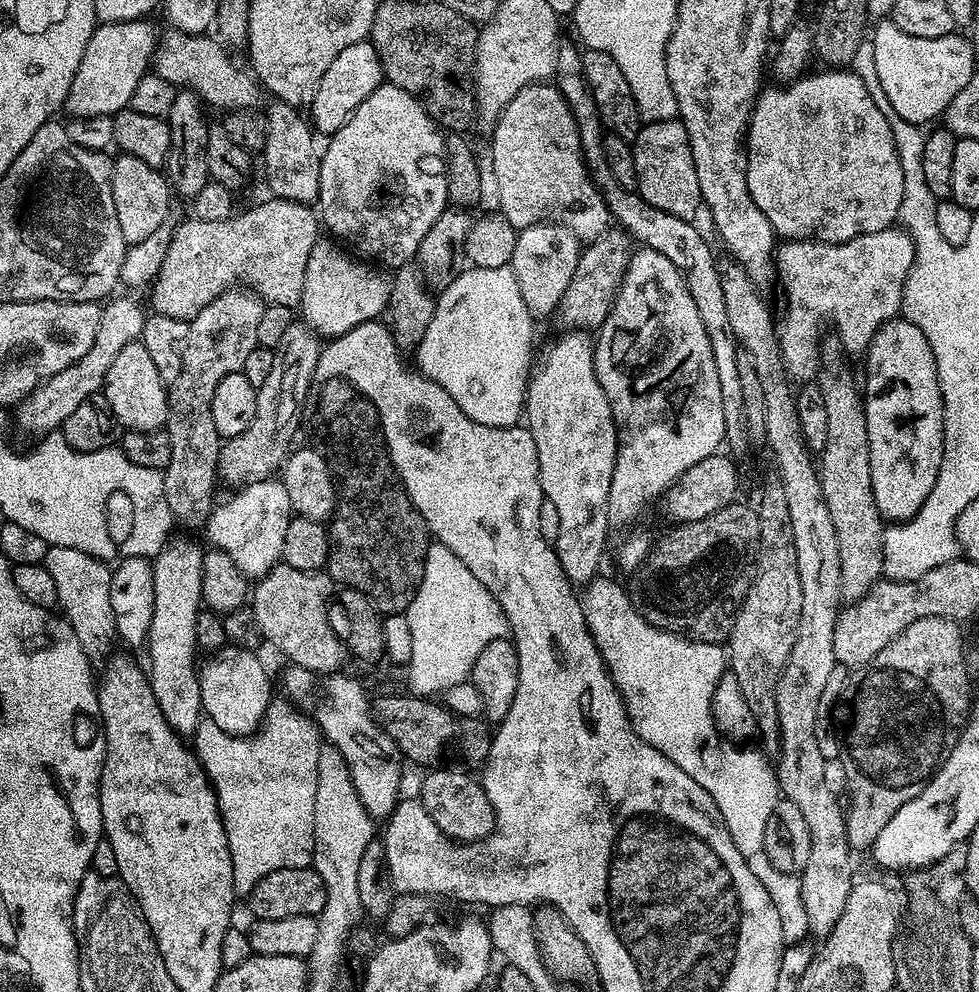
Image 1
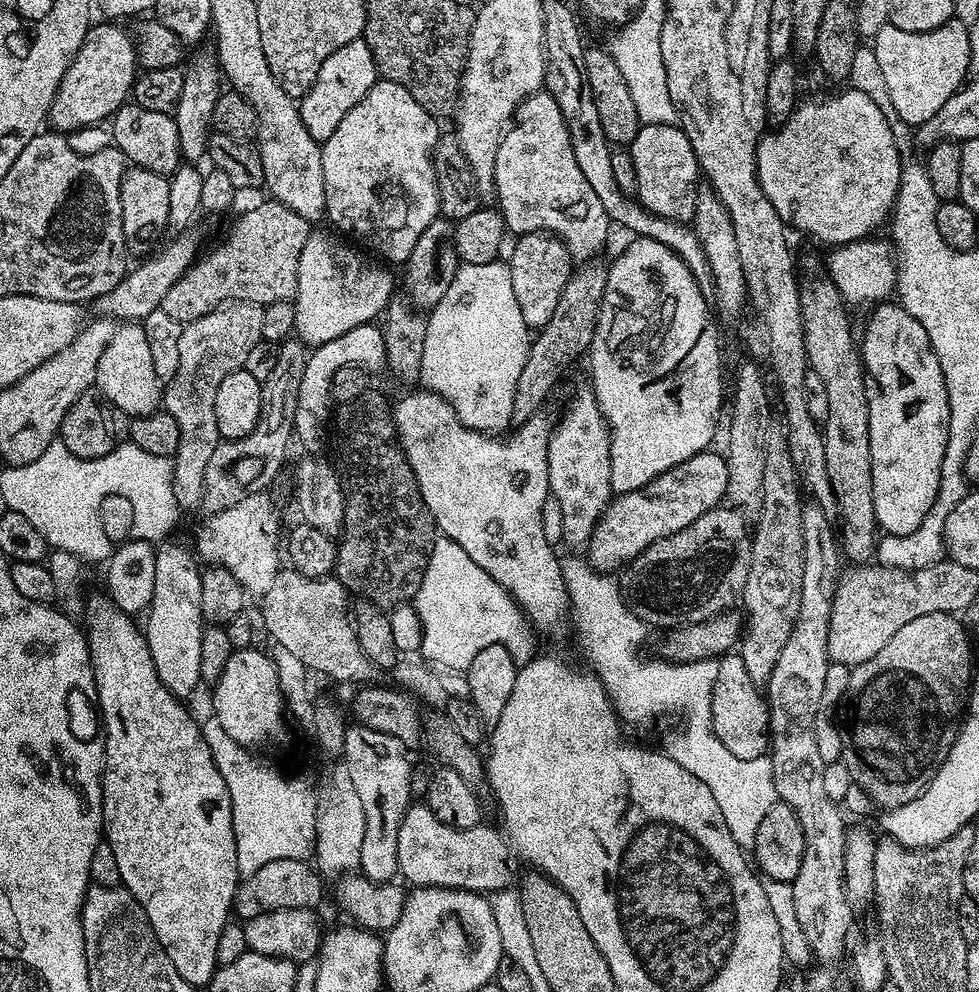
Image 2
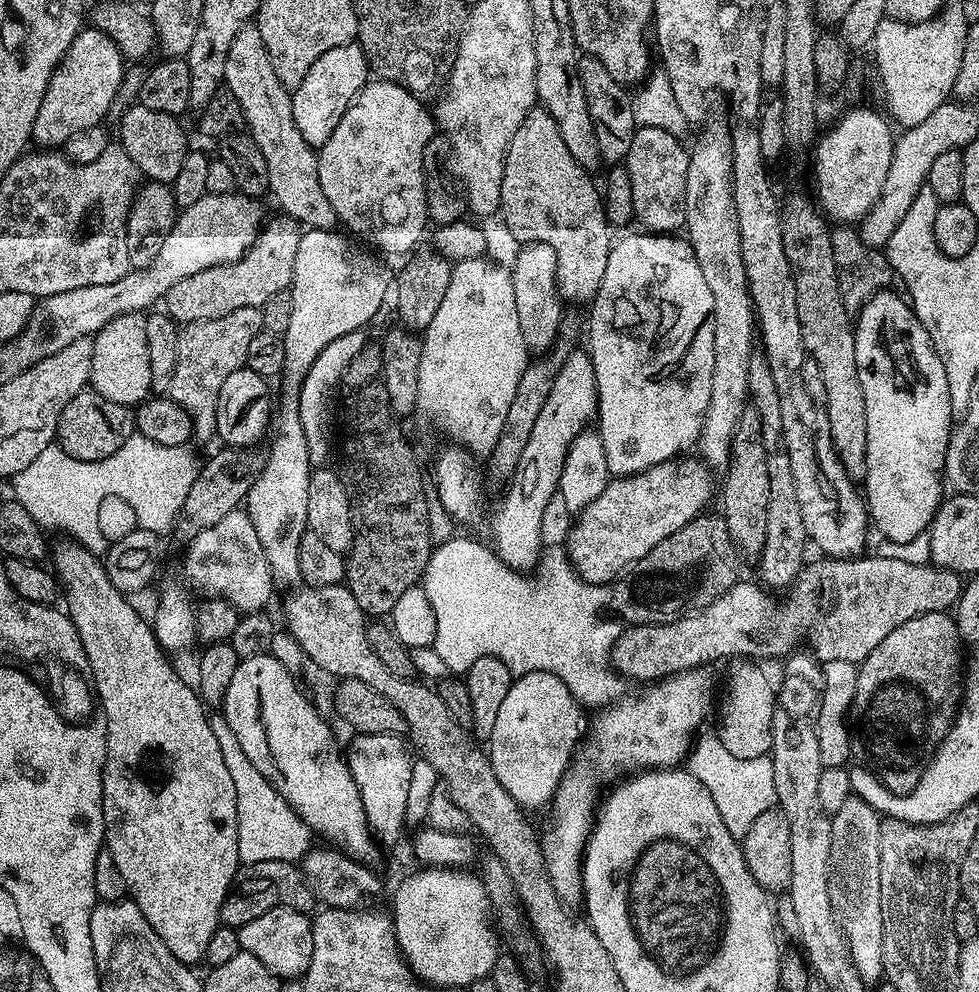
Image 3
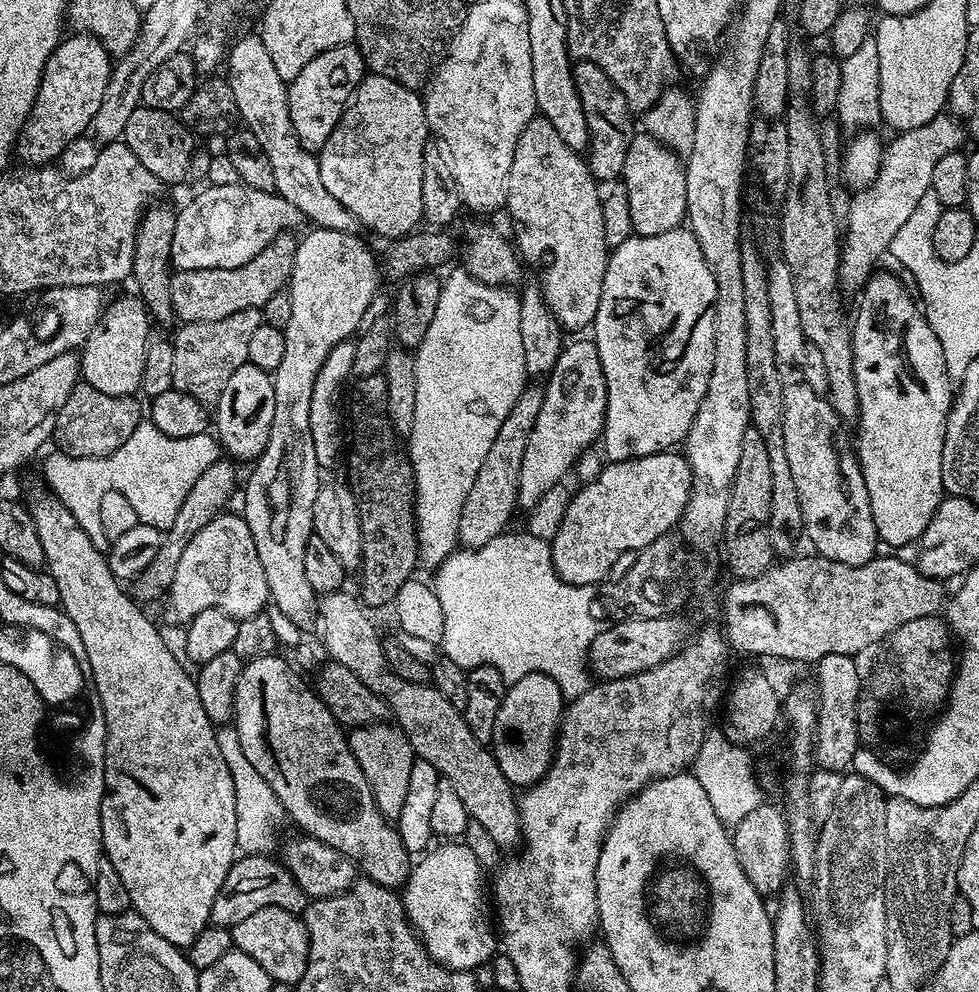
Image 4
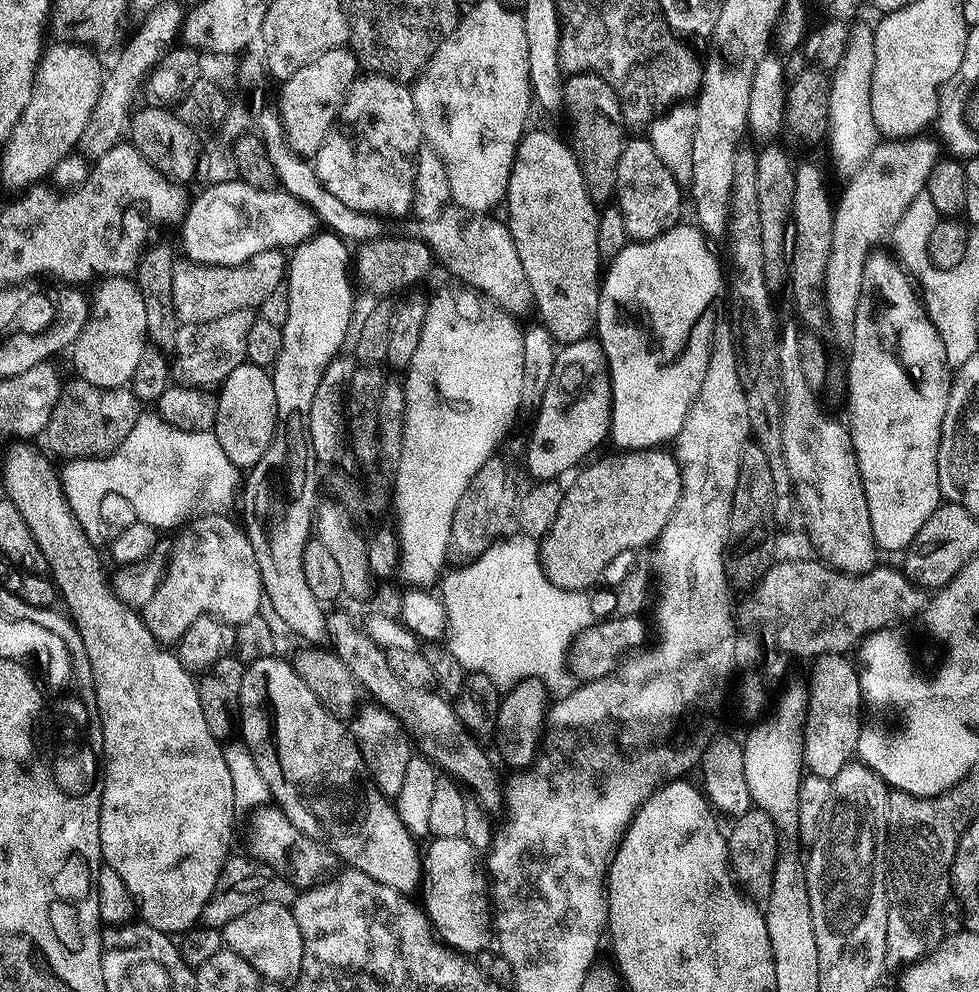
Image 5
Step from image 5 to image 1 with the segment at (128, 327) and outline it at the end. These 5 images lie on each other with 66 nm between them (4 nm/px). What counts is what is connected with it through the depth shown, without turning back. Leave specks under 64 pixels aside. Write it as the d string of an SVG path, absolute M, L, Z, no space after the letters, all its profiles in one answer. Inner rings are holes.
M142 343L122 346L110 370L106 370L102 389L103 403L117 425L130 432L159 432L168 422L168 388L158 378L158 369Z

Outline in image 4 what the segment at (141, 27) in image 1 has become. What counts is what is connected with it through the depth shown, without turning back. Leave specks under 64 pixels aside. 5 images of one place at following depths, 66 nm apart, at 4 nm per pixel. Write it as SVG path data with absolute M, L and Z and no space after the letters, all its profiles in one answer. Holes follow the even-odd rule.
M72 34L61 39L58 47L52 51L44 67L44 73L38 86L36 104L28 116L20 138L14 149L17 157L21 156L28 166L48 166L62 155L66 146L89 131L94 114L98 114L98 106L102 106L102 94L106 94L108 79L112 73L113 57L109 56L104 44L98 38L83 34Z

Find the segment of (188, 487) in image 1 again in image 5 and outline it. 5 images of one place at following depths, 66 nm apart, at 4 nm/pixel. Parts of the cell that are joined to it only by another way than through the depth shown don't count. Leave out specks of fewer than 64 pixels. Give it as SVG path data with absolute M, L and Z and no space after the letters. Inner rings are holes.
M247 308L222 314L222 318L214 318L214 322L181 324L176 331L176 345L170 356L171 379L178 384L189 384L191 388L211 389L223 384L230 370L247 361L246 338L257 318L257 313Z

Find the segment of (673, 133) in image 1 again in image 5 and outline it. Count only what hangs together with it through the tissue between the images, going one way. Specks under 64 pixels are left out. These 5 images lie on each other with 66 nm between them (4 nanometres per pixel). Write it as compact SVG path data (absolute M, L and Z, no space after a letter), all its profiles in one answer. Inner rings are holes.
M629 139L625 143L622 158L618 162L614 200L622 214L622 222L626 222L626 234L629 241L653 240L681 223L680 192L682 192L682 185L664 165L662 158L654 154L651 140Z

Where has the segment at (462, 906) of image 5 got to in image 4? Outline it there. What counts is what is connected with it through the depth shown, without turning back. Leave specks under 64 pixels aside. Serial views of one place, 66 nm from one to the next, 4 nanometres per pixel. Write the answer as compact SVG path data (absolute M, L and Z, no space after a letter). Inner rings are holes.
M463 842L435 848L423 853L417 864L415 861L402 885L404 912L434 960L453 971L476 970L479 964L487 965L498 948L490 900L484 897L485 869Z

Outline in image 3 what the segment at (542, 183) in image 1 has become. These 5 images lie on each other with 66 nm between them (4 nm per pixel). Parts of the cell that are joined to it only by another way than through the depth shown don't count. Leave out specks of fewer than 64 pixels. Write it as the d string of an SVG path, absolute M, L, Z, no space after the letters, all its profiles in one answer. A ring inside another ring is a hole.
M533 108L508 147L500 212L514 239L554 246L554 254L558 254L556 289L564 302L591 302L596 297L614 243L614 236L608 233L610 225L601 189L596 189L592 179L587 170L570 158L570 150L566 150L566 142L558 134L558 122L545 108Z

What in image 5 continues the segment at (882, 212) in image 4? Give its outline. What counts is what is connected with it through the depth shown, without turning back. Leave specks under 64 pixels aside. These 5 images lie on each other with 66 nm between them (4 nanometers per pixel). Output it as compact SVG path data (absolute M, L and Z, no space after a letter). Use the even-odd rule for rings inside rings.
M888 138L880 142L884 144L867 153L868 168L852 180L852 188L843 185L840 201L835 201L830 258L824 275L824 310L833 338L844 346L851 345L854 338L854 318L862 294L862 270L866 266L866 258L879 245L876 243L880 236L887 237L902 214L906 214L906 206L914 202L920 191L927 189L930 170L934 170L937 160L941 159L941 145L935 139L924 139Z

